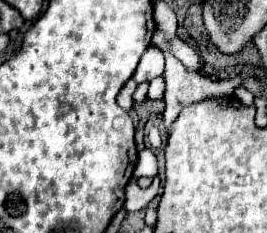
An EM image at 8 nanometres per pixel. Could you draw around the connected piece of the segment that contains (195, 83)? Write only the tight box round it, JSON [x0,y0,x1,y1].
[162,51,242,129]

